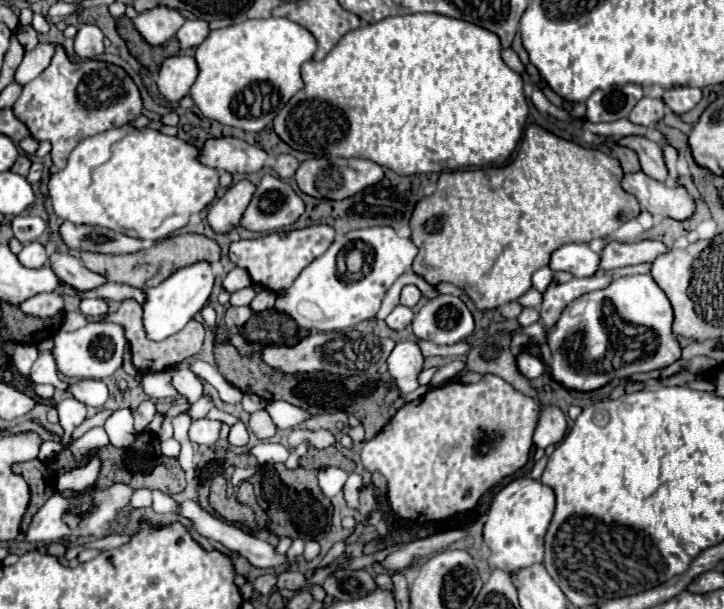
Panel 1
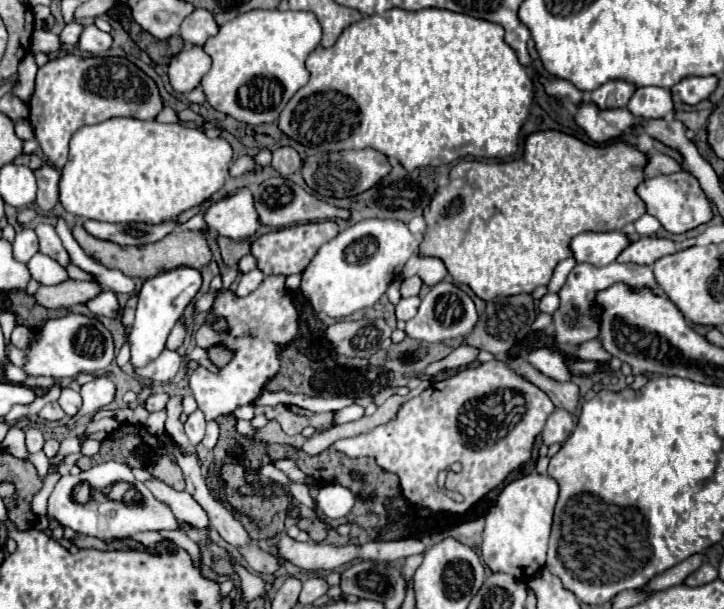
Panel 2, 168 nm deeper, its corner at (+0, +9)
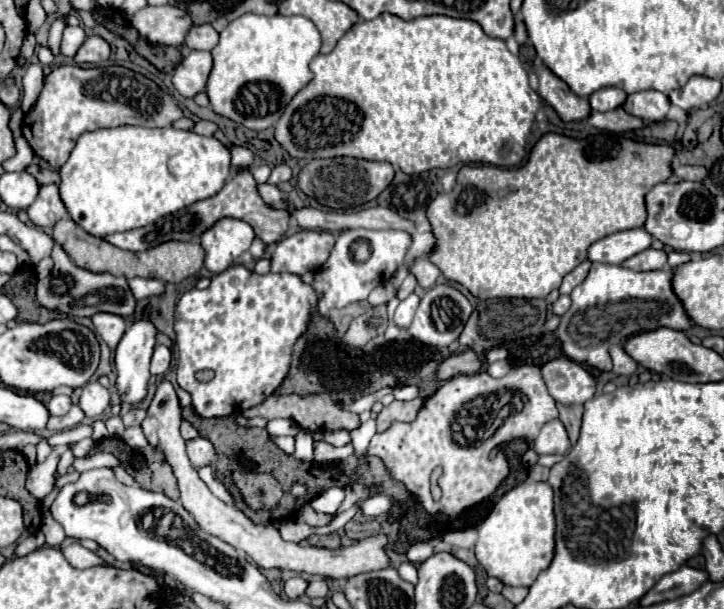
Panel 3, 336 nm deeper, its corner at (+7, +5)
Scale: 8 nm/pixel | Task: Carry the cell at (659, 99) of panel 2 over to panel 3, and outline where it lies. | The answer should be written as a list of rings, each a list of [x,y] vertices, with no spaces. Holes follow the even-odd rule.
[[[645,90],[645,92],[635,92],[629,94],[623,108],[631,114],[637,116],[641,120],[647,122],[661,122],[667,116],[671,102],[667,98],[667,94],[659,92],[659,90]]]

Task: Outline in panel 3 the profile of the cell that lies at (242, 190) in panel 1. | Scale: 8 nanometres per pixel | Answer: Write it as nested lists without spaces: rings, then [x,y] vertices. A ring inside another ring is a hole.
[[[219,220],[209,232],[201,234],[201,246],[205,248],[205,268],[213,274],[227,270],[237,258],[249,250],[255,234],[243,220]]]

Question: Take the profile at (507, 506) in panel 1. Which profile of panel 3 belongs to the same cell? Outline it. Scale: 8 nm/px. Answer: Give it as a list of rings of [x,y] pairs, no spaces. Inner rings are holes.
[[[527,480],[503,494],[479,526],[475,554],[489,576],[499,578],[505,586],[529,588],[555,556],[553,488],[547,482]]]

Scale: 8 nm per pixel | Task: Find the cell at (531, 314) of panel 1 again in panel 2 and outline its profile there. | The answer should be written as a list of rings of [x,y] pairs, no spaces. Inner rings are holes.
[[[548,292],[546,296],[540,298],[540,302],[538,302],[538,310],[540,310],[540,312],[546,312],[546,314],[552,314],[552,312],[556,310],[556,304],[558,304],[558,296]]]

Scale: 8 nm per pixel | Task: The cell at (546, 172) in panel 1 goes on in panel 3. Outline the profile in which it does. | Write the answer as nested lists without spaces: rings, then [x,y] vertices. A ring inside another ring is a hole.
[[[603,132],[603,134],[589,136],[585,140],[575,140],[575,138],[567,138],[561,134],[545,134],[533,146],[529,160],[521,168],[499,168],[499,166],[489,166],[489,164],[463,166],[457,176],[457,186],[449,194],[437,194],[437,198],[427,208],[427,218],[429,218],[429,222],[433,226],[433,234],[437,238],[437,248],[429,260],[443,272],[443,276],[447,280],[463,284],[473,296],[477,296],[481,300],[487,300],[487,298],[547,298],[547,294],[551,290],[557,290],[561,286],[565,274],[569,274],[577,264],[587,260],[587,250],[593,242],[597,242],[609,234],[645,224],[645,220],[647,220],[645,196],[653,186],[665,182],[673,174],[673,170],[671,170],[673,156],[675,156],[675,150],[669,144],[659,146],[659,144],[635,142],[623,134],[615,134],[615,138],[613,138],[613,134]]]

